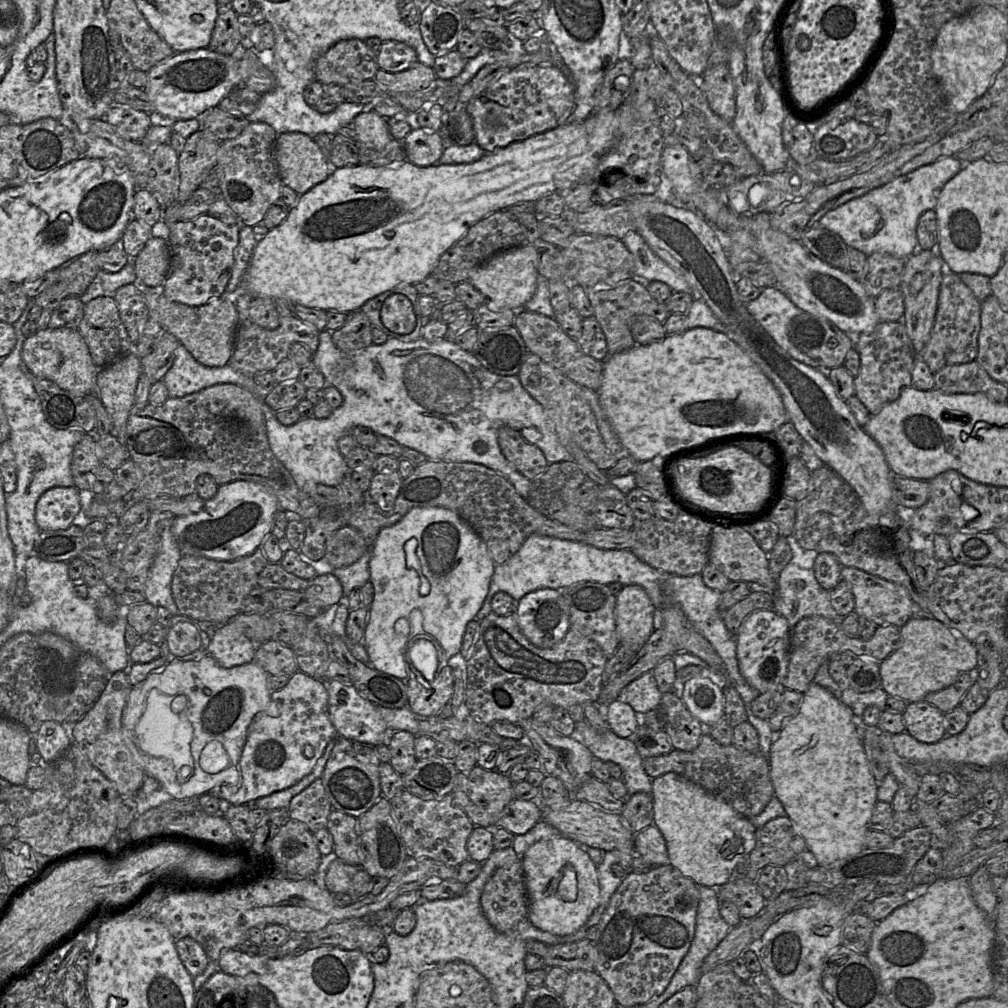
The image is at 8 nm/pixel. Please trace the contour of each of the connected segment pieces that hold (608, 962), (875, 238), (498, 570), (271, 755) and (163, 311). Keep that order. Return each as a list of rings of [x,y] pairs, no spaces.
[[[671,864],[655,866],[649,871],[644,873],[630,872],[622,881],[621,885],[612,895],[608,907],[603,913],[601,920],[598,924],[599,936],[598,939],[593,941],[595,948],[597,950],[597,961],[595,971],[604,979],[608,984],[609,988],[614,994],[618,1007],[632,1007],[641,1006],[646,1004],[651,999],[659,996],[667,988],[670,983],[674,973],[679,967],[682,959],[688,952],[692,940],[694,938],[695,926],[696,926],[696,916],[700,901],[699,890],[697,885],[689,878],[685,877],[679,869]]]
[[[955,156],[940,158],[931,164],[921,166],[907,174],[901,175],[860,197],[851,199],[830,210],[821,217],[818,223],[822,227],[838,234],[848,247],[859,250],[866,256],[879,252],[906,260],[918,251],[916,227],[919,217],[925,211],[933,210],[936,207],[939,191],[963,166],[964,163]]]
[[[531,535],[520,549],[503,564],[495,566],[488,594],[475,619],[481,622],[492,612],[493,596],[503,591],[515,601],[539,589],[563,590],[581,582],[596,582],[603,585],[619,583],[623,586],[639,585],[655,606],[654,630],[663,627],[662,612],[667,606],[678,606],[695,630],[705,637],[722,659],[728,682],[738,691],[747,714],[747,720],[755,728],[759,737],[759,749],[768,758],[770,747],[776,733],[770,728],[768,720],[758,718],[752,713],[751,703],[760,693],[748,684],[742,676],[736,653],[736,638],[727,630],[723,613],[719,611],[721,593],[707,587],[701,574],[677,576],[657,570],[639,560],[631,550],[599,549],[584,542],[574,542],[541,535]]]
[[[298,670],[290,676],[286,686],[271,692],[266,709],[254,716],[239,761],[239,781],[235,785],[221,785],[217,789],[217,796],[224,805],[252,805],[259,798],[287,789],[313,770],[328,743],[332,739],[336,740],[337,736],[328,712],[327,683]]]
[[[134,282],[142,292],[149,309],[149,317],[157,321],[163,330],[173,334],[191,353],[197,362],[207,367],[222,367],[230,362],[238,329],[238,311],[229,295],[198,306],[188,306],[169,300],[162,286],[149,287]]]

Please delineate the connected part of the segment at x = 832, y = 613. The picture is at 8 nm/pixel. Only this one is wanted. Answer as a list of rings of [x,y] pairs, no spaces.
[[[791,562],[780,572],[777,579],[772,608],[788,621],[790,628],[793,628],[801,619],[809,616],[822,616],[836,623],[840,623],[844,618],[833,609],[830,602],[830,592],[819,585],[813,568],[803,569]]]

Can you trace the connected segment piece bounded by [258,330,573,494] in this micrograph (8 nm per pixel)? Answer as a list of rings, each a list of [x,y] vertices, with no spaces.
[[[322,330],[319,335],[319,345],[316,352],[313,354],[312,361],[314,362],[318,370],[323,374],[327,385],[332,385],[333,387],[337,388],[343,397],[342,405],[337,409],[334,409],[328,418],[305,418],[300,419],[293,425],[285,426],[277,420],[275,412],[265,404],[264,400],[258,398],[259,406],[265,417],[266,433],[271,451],[290,472],[299,489],[306,494],[310,494],[318,484],[323,484],[326,486],[337,486],[342,481],[345,474],[349,471],[349,468],[345,462],[344,457],[339,451],[338,440],[342,435],[348,434],[349,431],[355,426],[364,426],[371,429],[376,435],[389,437],[395,440],[401,446],[406,446],[408,448],[421,452],[428,458],[428,460],[479,464],[495,471],[500,475],[503,474],[503,471],[509,471],[513,475],[515,475],[516,473],[524,480],[527,480],[527,478],[519,473],[502,454],[498,444],[498,432],[502,427],[509,427],[518,432],[524,428],[534,427],[541,434],[541,438],[536,442],[535,446],[542,451],[546,461],[549,464],[558,462],[573,462],[573,457],[569,453],[568,449],[561,445],[561,443],[559,442],[554,423],[548,417],[543,407],[536,400],[534,400],[530,396],[530,394],[523,388],[518,376],[502,376],[492,373],[476,359],[473,353],[463,350],[452,340],[443,338],[434,342],[430,342],[423,338],[420,338],[414,341],[402,341],[394,337],[388,337],[387,341],[381,345],[371,344],[366,348],[358,350],[341,351],[333,343],[331,332],[329,332],[328,330]]]

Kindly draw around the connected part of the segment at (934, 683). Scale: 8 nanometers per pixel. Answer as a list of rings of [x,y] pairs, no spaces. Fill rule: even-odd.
[[[911,618],[900,628],[900,634],[900,647],[880,663],[881,688],[889,696],[902,699],[907,703],[922,701],[928,694],[951,686],[961,674],[968,673],[978,664],[975,644],[935,618]]]

